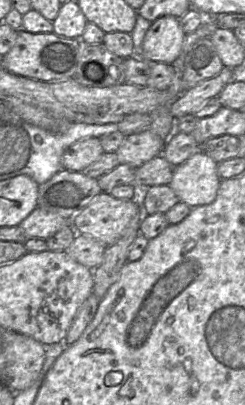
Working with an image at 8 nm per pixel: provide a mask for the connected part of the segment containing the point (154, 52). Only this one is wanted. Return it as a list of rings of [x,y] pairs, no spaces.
[[[162,16],[152,22],[141,46],[141,58],[149,63],[172,64],[182,54],[186,34],[180,18]]]

